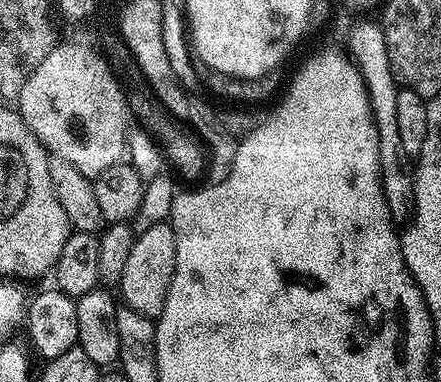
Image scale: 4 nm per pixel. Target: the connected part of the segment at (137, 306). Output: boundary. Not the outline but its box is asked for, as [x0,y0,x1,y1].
[117,221,177,319]

